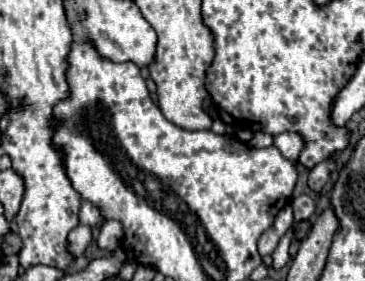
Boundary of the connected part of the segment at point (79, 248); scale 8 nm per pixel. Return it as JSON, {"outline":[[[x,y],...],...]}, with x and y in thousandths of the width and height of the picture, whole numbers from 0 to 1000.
{"outline":[[[219,797],[208,819],[197,819],[197,833],[186,840],[186,861],[192,861],[197,904],[219,918],[230,904],[230,883],[252,861],[252,811],[236,797]]]}

